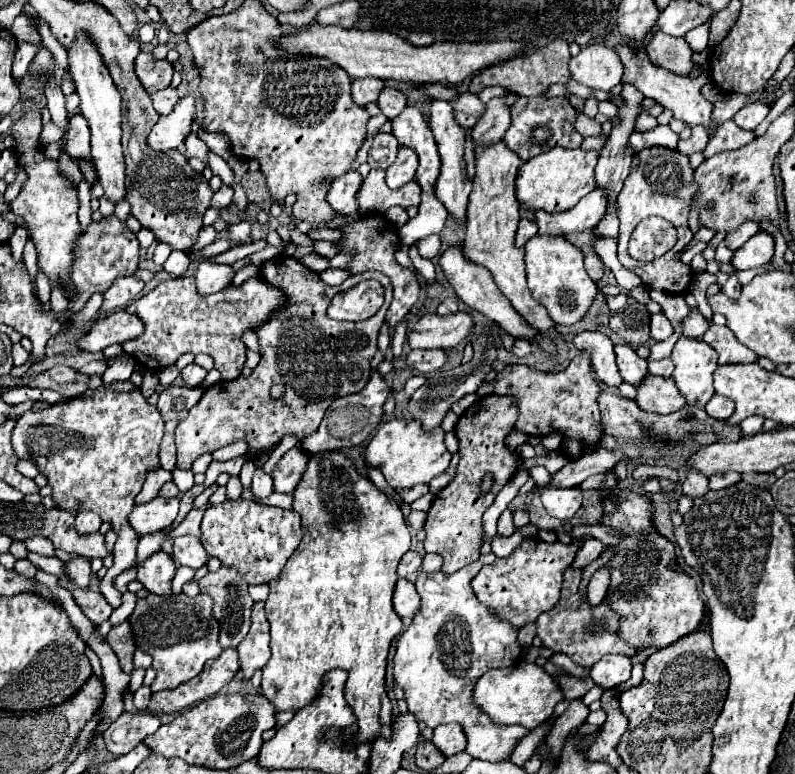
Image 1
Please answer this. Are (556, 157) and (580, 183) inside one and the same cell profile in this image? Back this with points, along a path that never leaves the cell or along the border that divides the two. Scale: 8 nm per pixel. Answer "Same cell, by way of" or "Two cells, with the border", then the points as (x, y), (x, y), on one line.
Same cell, by way of (574, 166)

